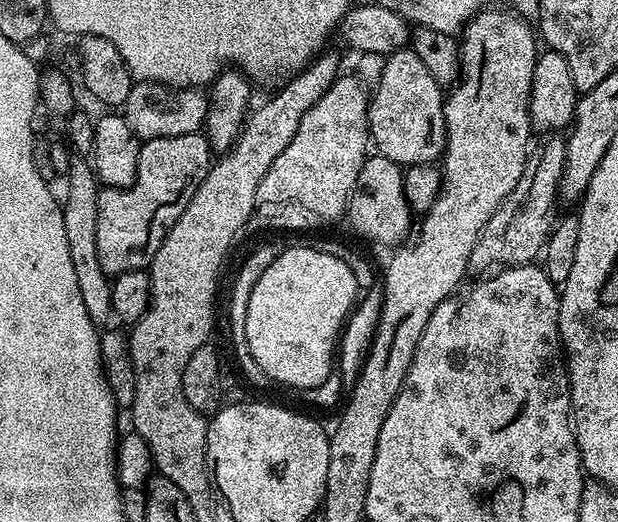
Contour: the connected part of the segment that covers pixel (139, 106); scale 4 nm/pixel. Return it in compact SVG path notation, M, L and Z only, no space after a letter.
M137 80L127 95L123 115L137 139L144 142L201 132L205 127L205 114L208 110L209 102L201 88L170 88L168 84L157 84L154 80Z

